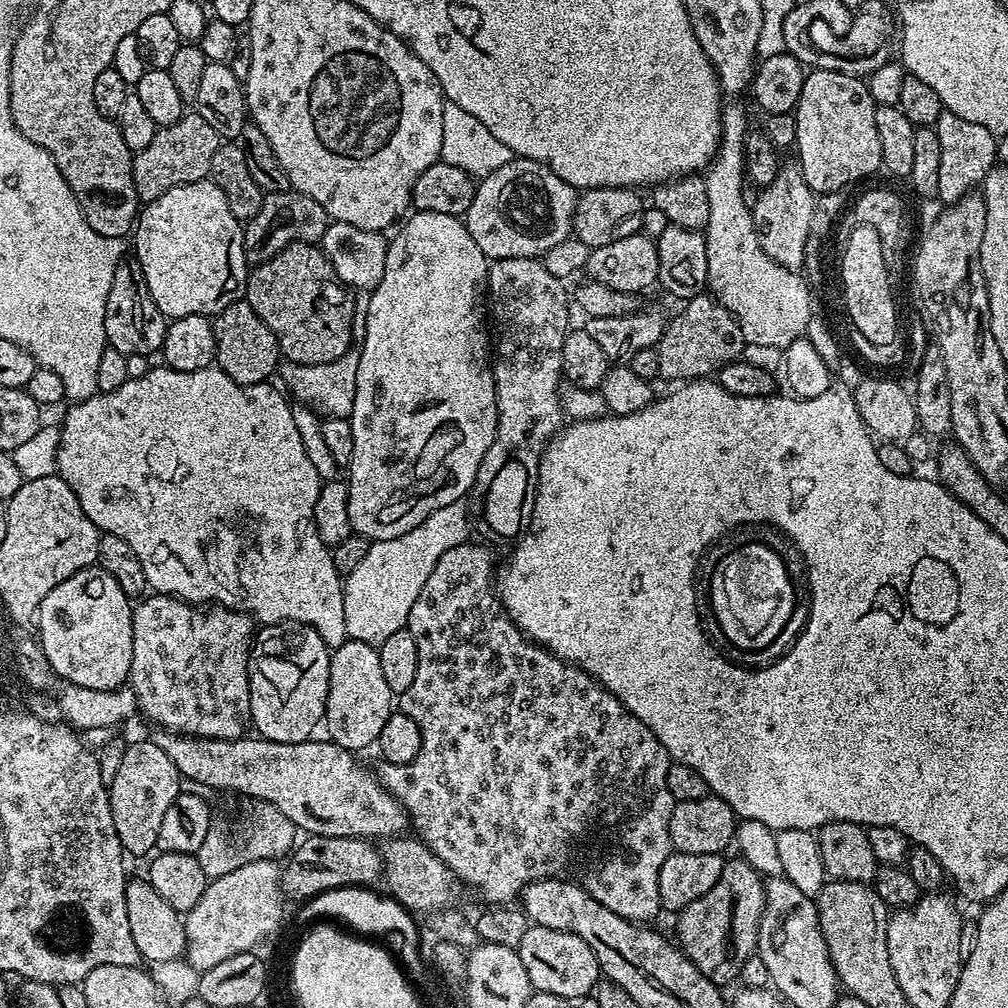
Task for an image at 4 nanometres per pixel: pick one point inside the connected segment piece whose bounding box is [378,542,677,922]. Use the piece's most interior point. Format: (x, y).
(527, 764)

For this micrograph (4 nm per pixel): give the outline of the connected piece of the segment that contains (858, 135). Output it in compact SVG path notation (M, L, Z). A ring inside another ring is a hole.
M816 66L805 75L802 94L798 94L795 117L797 138L794 152L800 155L798 171L805 176L806 185L816 194L838 192L847 189L847 184L864 180L881 171L882 146L878 143L878 129L874 123L877 104L870 94L867 83L859 76L848 72L830 70L826 66Z

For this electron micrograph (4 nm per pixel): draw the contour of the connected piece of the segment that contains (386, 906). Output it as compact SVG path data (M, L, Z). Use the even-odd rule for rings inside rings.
M356 885L348 888L335 888L311 897L301 908L300 916L304 920L324 918L327 915L348 922L360 934L384 934L390 932L401 937L398 955L401 965L411 974L420 974L426 969L426 963L420 955L419 927L413 915L391 896L380 896L373 889ZM360 931L360 932L359 932ZM366 932L366 933L364 933ZM411 971L411 972L410 972Z

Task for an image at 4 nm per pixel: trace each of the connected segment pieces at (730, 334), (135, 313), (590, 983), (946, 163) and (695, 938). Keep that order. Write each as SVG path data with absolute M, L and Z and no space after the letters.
M711 294L695 296L687 301L676 317L667 321L664 333L655 350L658 354L659 379L691 382L715 377L728 364L741 359L744 335L738 322Z
M135 258L121 260L120 265L114 270L114 282L110 282L110 294L106 298L104 329L108 347L129 358L148 356L151 352L159 353L164 347L164 335L168 326L169 321L158 310L146 286L142 266Z
M532 924L522 937L518 951L522 958L522 966L526 966L526 974L537 992L558 994L576 1002L587 997L602 979L600 963L594 950L590 950L590 946L586 946L586 942L578 938L578 934Z
M947 110L938 118L934 127L938 134L938 146L942 146L936 196L941 200L941 205L957 204L963 196L983 185L988 171L997 163L997 137L990 130L986 130L986 126L978 126L978 122L966 122L966 118Z
M743 858L725 859L722 878L698 898L698 902L690 902L678 913L680 920L676 924L676 932L680 935L679 947L682 949L688 961L705 976L710 983L717 986L725 986L731 980L735 981L740 975L746 958L750 958L757 951L760 943L760 920L764 916L764 886L765 881L754 866L750 865Z

